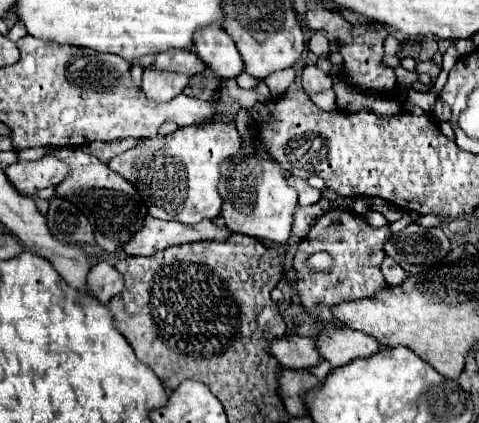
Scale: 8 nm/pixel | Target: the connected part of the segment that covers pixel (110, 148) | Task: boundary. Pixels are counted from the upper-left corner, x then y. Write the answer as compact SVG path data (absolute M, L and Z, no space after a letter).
M124 138L124 140L114 140L114 142L90 142L86 146L87 150L94 154L101 162L108 164L108 160L132 146L136 146L138 140Z

